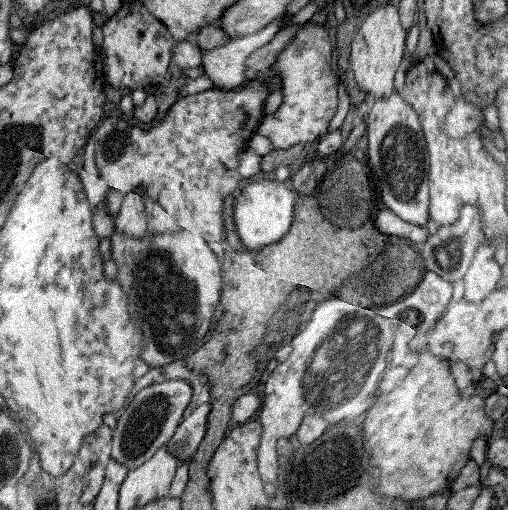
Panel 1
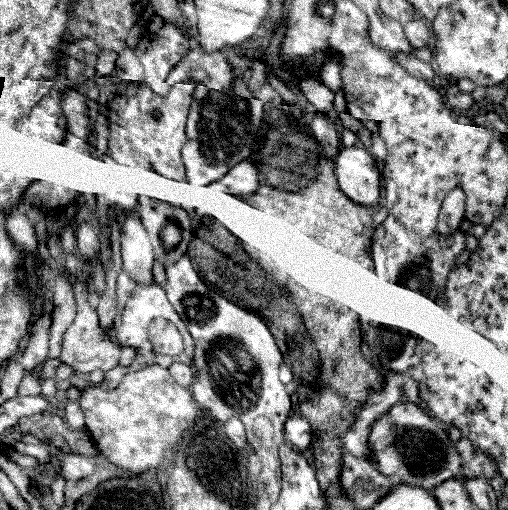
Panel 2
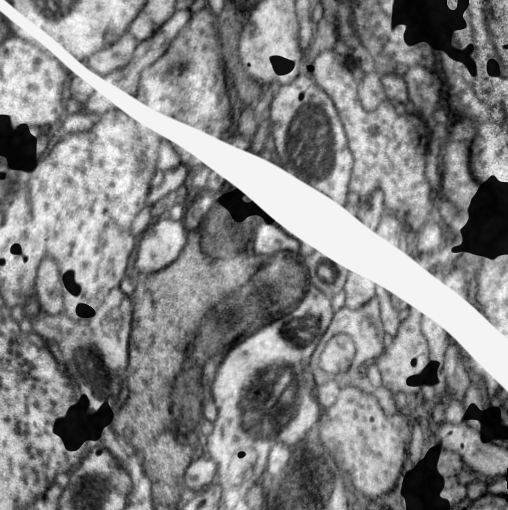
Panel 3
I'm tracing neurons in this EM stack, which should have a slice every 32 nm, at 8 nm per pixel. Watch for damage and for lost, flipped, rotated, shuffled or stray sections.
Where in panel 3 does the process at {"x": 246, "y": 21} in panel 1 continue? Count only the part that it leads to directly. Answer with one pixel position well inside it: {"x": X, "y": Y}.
{"x": 160, "y": 5}

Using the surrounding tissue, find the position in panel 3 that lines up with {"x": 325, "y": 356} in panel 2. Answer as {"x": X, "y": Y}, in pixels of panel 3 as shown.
{"x": 165, "y": 395}

